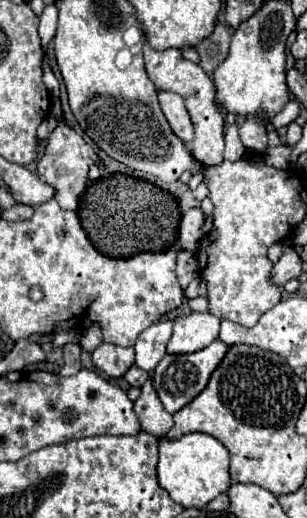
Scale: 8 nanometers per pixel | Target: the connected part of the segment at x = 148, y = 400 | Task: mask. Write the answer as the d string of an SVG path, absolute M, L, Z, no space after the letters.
M149 378L145 384L143 384L143 390L141 390L141 396L139 400L135 402L135 414L139 418L139 424L145 432L161 438L165 436L171 426L173 426L173 416L163 408L155 388L153 388L153 378Z

